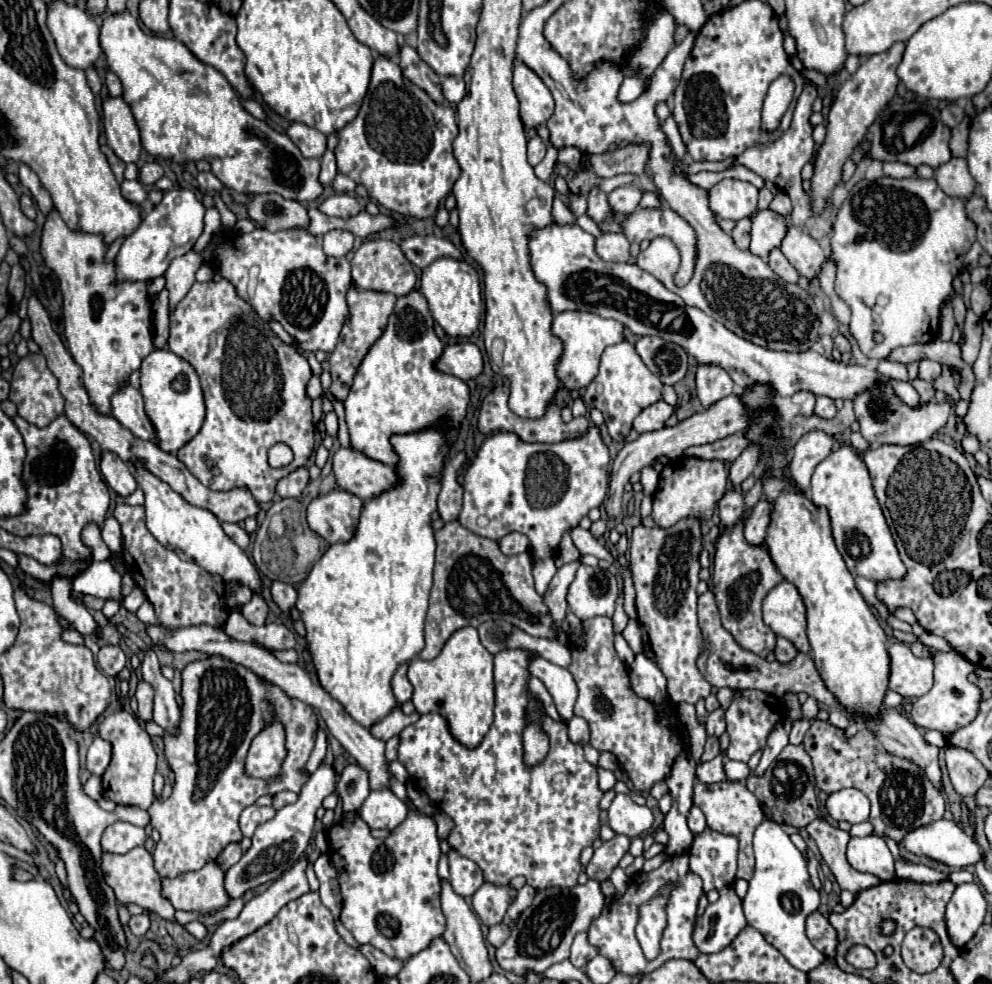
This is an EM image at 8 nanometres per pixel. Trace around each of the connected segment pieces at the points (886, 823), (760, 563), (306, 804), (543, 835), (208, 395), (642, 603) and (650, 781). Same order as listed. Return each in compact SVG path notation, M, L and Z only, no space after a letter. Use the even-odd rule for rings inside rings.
M816 719L806 731L802 745L814 763L816 787L820 791L832 795L844 787L854 787L870 799L870 821L876 835L888 835L898 843L904 833L942 819L946 801L926 773L914 761L884 751L868 729L862 727L854 737L848 739L842 729L830 725L828 721Z
M742 521L718 537L714 573L712 573L712 591L716 595L722 625L726 631L734 635L734 639L742 649L750 649L760 657L766 657L776 645L774 631L762 621L762 599L772 587L776 587L782 581L784 577L774 567L772 559L768 557L768 551L764 547L750 547L744 541Z
M320 763L320 767L302 785L298 801L292 805L284 805L280 811L276 811L276 815L270 821L262 823L252 835L252 847L242 855L242 859L232 869L226 871L226 889L230 899L242 897L248 889L278 879L304 855L314 831L316 811L322 807L322 799L328 797L334 789L336 789L336 769L328 763Z
M504 649L494 655L494 723L478 747L464 747L454 739L440 713L426 713L400 733L398 761L406 767L412 781L428 793L432 803L452 817L454 829L448 837L448 845L462 857L474 861L482 869L486 883L508 885L510 879L522 875L536 891L544 891L548 887L578 885L578 875L582 871L580 851L592 845L600 835L598 803L602 799L602 791L598 789L596 767L584 759L582 745L568 739L568 727L564 721L554 721L548 715L542 715L542 729L550 737L550 749L538 765L524 763L522 731L528 725L528 707L534 701L534 695L528 689L528 663L536 657L540 655L526 649ZM462 769L466 769L468 781L462 777Z
M226 281L194 283L188 295L170 313L170 339L168 349L188 361L202 383L206 407L230 407L232 409L232 455L206 455L206 441L188 441L180 451L178 459L188 467L188 471L212 491L230 491L236 487L248 487L258 503L270 503L274 499L276 483L288 473L304 467L314 451L314 425L312 425L312 401L306 395L306 383L312 377L308 359L286 345L268 323L254 311L254 307L236 295L236 287ZM198 347L210 347L204 355L198 355ZM286 443L294 451L294 461L288 467L272 469L268 465L266 453L272 445Z
M698 519L678 521L670 529L662 529L662 527L648 529L640 525L634 529L630 539L630 567L632 567L634 587L636 587L636 607L638 607L642 641L644 641L644 655L652 659L658 665L658 669L664 673L668 681L668 693L674 703L686 701L696 705L696 701L706 699L712 689L696 669L696 657L700 655L700 649L702 649L702 633L696 619L696 601L698 601L696 585L698 585L698 573L700 573L700 563L698 563L700 551L702 551L702 533L700 533Z
M592 617L584 621L584 647L572 647L572 665L568 671L578 685L578 699L574 713L584 717L590 725L590 745L598 751L610 751L616 755L620 767L632 779L636 791L650 791L654 783L664 781L672 769L674 759L682 751L682 739L672 729L674 715L668 711L668 719L658 719L650 701L636 697L628 683L626 665L612 655L610 665L598 665L598 649L610 649L614 653L614 631L610 617Z

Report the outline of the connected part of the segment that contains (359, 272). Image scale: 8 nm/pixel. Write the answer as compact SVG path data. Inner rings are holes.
M368 239L362 247L354 253L352 259L352 281L356 289L372 289L372 291L386 291L396 297L410 293L416 287L416 273L412 263L404 257L398 243L386 239Z

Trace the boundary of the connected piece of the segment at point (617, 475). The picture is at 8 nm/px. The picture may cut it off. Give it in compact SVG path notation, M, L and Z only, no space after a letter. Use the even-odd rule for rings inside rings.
M732 393L720 401L716 401L714 405L706 407L702 413L696 413L684 421L680 421L676 427L664 427L660 431L652 431L652 433L644 433L640 435L636 441L632 443L624 443L624 447L618 451L614 463L612 463L612 473L610 473L610 491L608 491L608 501L606 501L606 511L612 517L620 515L620 505L622 505L622 493L624 493L624 485L628 483L630 475L640 471L642 467L650 465L656 457L666 455L670 459L676 459L684 453L684 449L692 447L692 445L706 445L706 443L714 443L718 439L724 439L732 433L742 433L748 427L748 413L744 413L744 405L740 403L740 395Z

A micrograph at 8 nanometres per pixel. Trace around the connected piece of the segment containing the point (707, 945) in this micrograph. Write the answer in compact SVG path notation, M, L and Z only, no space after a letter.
M728 885L718 891L718 901L710 903L696 921L694 943L700 953L718 953L746 927L742 901Z

